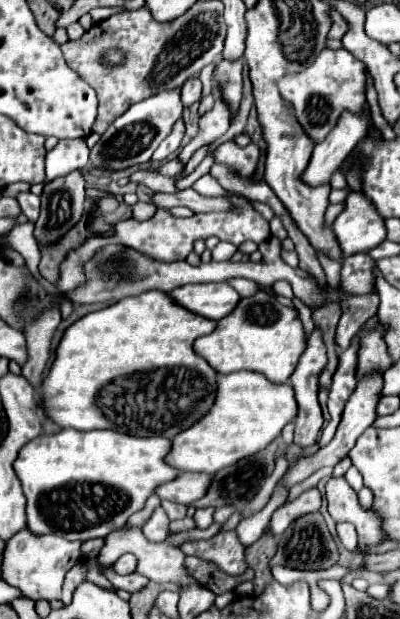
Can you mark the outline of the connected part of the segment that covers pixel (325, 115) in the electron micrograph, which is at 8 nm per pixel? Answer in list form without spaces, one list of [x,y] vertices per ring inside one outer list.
[[[323,49],[319,53],[319,57],[315,59],[313,65],[309,65],[305,71],[301,73],[295,73],[295,75],[287,75],[287,77],[281,77],[279,81],[279,89],[281,89],[281,95],[295,107],[295,113],[297,113],[297,119],[299,123],[303,125],[303,129],[307,131],[309,137],[315,139],[315,143],[323,141],[327,137],[327,133],[335,127],[339,115],[349,109],[349,111],[359,111],[365,103],[365,65],[353,57],[347,49]]]

